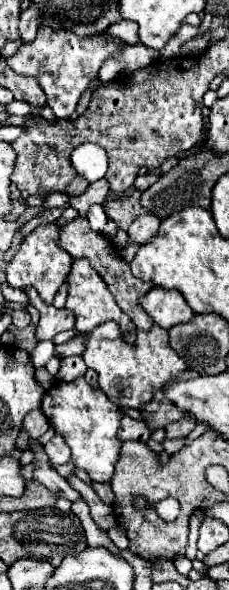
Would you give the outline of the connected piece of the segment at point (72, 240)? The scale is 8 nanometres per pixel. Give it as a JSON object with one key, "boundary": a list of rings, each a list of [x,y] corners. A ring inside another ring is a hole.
{"boundary":[[[76,216],[72,222],[68,222],[66,226],[62,226],[62,228],[60,228],[60,238],[58,238],[58,242],[60,242],[60,248],[66,250],[74,260],[78,260],[78,258],[88,258],[88,260],[90,260],[90,266],[102,276],[102,280],[104,280],[104,284],[108,286],[108,290],[112,292],[116,304],[132,318],[132,322],[134,322],[138,328],[148,330],[148,326],[154,324],[154,322],[144,314],[144,310],[140,310],[140,304],[138,304],[138,298],[144,296],[144,294],[152,288],[152,284],[150,284],[150,282],[144,282],[144,280],[140,280],[140,278],[134,278],[132,272],[130,272],[130,266],[120,258],[118,250],[112,246],[112,242],[106,240],[102,234],[92,232],[90,226],[88,226],[88,220],[86,220],[84,216]]]}

